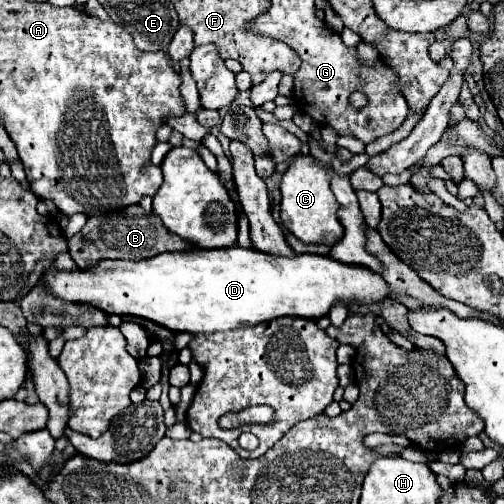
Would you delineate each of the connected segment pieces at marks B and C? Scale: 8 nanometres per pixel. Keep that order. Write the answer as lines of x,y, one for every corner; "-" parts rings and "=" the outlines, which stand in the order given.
140,205
124,207
120,213
90,217
86,225
68,239
68,249
78,267
90,267
102,259
130,259
140,261
148,257
156,257
166,251
184,251
194,247
186,239
180,239
178,235
170,233
162,219
156,213
144,213
=
298,155
282,175
280,183
282,203
280,203
280,217
284,227
294,233
304,243
322,243
322,245
336,245
344,233
338,221
338,203
330,189
330,171
316,163
312,155

